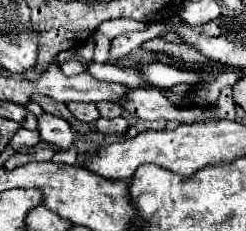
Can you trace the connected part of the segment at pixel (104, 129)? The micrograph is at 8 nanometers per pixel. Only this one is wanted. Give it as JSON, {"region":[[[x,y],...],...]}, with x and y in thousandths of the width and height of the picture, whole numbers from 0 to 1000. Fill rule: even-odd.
{"region":[[[467,506],[467,515],[402,515],[394,524],[394,567],[419,584],[508,584],[524,550],[524,524],[508,506]]]}

